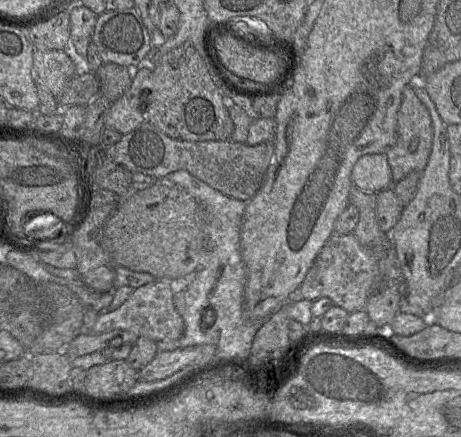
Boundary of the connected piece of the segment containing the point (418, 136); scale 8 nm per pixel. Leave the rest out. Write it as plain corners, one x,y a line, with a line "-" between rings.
409,84
402,91
401,104
397,112
397,138
393,146
385,151
391,169
392,183
395,184
411,172
422,172
431,151
432,128
429,112
417,98

